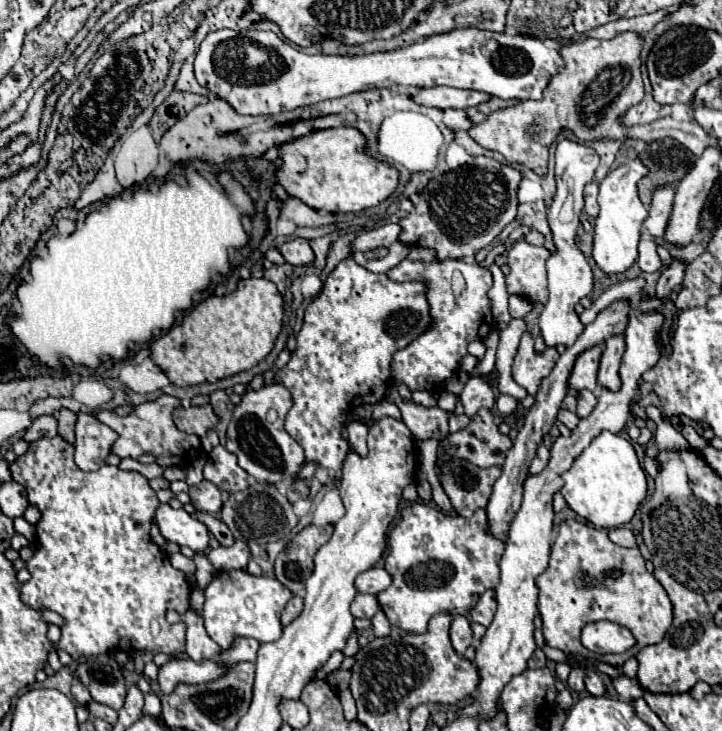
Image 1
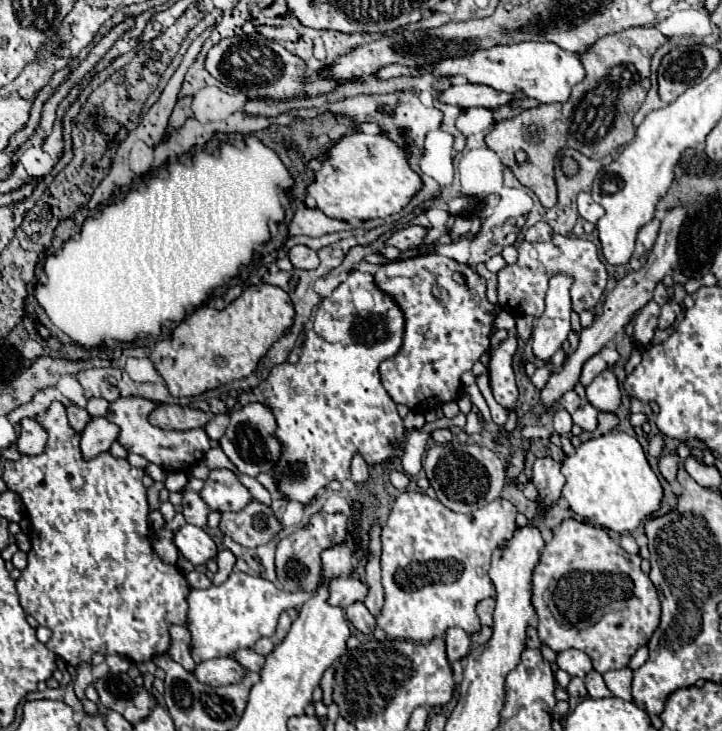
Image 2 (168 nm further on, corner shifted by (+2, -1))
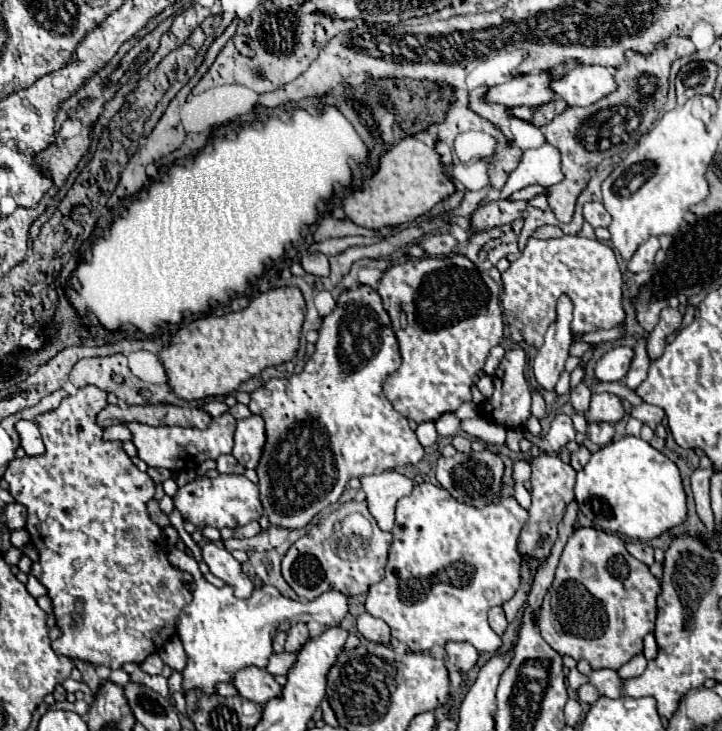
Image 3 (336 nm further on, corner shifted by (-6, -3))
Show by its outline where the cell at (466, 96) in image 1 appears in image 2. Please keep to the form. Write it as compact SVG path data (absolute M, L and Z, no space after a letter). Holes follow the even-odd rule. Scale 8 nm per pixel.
M453 83L449 89L439 93L439 101L441 103L457 105L461 109L467 109L467 107L497 109L497 107L509 103L513 97L515 95L499 93L499 91L493 91L491 87L473 85L473 83Z

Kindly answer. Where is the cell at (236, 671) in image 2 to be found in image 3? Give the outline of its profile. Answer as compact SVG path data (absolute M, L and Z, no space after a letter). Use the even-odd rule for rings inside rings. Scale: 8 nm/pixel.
M247 667L235 673L233 685L239 689L241 697L259 705L265 705L265 701L271 701L273 697L281 697L283 689L269 671L257 667Z

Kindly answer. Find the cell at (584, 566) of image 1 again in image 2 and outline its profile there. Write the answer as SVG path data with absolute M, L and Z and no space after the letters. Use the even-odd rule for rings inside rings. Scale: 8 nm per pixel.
M565 519L541 553L541 559L533 573L533 607L539 617L537 631L541 643L549 645L553 651L579 649L587 653L593 661L593 669L599 673L627 667L631 655L639 647L647 645L653 631L661 623L661 599L651 579L641 571L641 557L623 551L601 527L575 519ZM553 593L555 597L559 593L563 593L563 597L577 597L575 619L565 619L559 613L557 603L553 603Z

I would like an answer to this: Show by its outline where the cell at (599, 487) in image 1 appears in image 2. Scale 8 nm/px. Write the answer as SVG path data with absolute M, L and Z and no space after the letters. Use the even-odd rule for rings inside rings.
M611 431L609 435L601 435L597 439L589 439L585 443L581 443L573 455L569 455L563 463L561 463L561 473L565 475L565 487L561 491L561 495L567 499L569 507L583 517L587 523L591 525L601 525L605 529L611 529L615 533L631 533L633 529L639 527L639 523L653 515L659 509L661 497L663 497L663 489L661 483L657 479L657 475L651 471L643 447L639 445L639 441L623 431Z

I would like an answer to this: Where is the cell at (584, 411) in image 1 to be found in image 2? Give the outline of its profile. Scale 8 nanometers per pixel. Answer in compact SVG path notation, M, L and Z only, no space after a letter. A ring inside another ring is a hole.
M583 401L573 413L573 423L577 423L583 431L593 431L597 427L597 409L589 401Z

